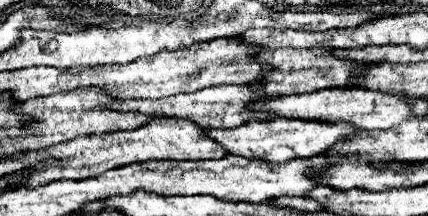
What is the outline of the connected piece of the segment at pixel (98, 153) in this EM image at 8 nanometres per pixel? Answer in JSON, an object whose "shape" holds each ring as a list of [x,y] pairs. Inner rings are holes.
{"shape":[[[164,118],[164,120],[152,120],[144,124],[138,130],[132,132],[110,132],[102,136],[86,136],[86,138],[74,138],[72,142],[62,142],[52,148],[40,150],[40,152],[26,152],[24,158],[30,160],[32,164],[28,166],[32,170],[32,178],[22,182],[26,186],[36,186],[44,176],[50,180],[58,178],[90,178],[104,174],[112,168],[122,168],[134,162],[148,162],[148,160],[218,160],[230,156],[230,152],[224,152],[220,144],[216,144],[206,128],[200,128],[198,124],[192,124],[192,120],[174,120],[174,118]],[[46,156],[56,156],[60,162],[58,164],[46,164]]]}

